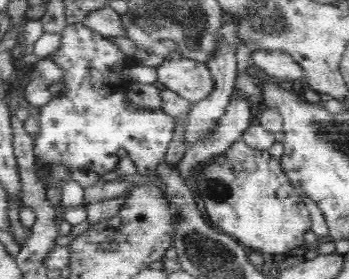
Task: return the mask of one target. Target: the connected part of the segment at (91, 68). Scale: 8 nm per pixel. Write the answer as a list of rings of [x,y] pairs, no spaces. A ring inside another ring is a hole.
[[[67,25],[61,35],[61,45],[51,52],[48,57],[64,71],[62,81],[64,90],[61,95],[53,97],[47,105],[41,107],[39,113],[39,135],[33,142],[34,156],[41,175],[49,173],[49,165],[57,163],[68,170],[79,171],[80,168],[95,171],[100,176],[113,171],[115,163],[119,162],[117,151],[125,149],[129,159],[132,159],[139,171],[138,177],[150,180],[157,165],[164,161],[169,143],[173,141],[173,133],[177,127],[177,119],[169,116],[160,109],[141,110],[127,100],[127,89],[131,80],[124,77],[123,69],[132,65],[131,59],[113,44],[111,39],[103,37],[85,25]]]

